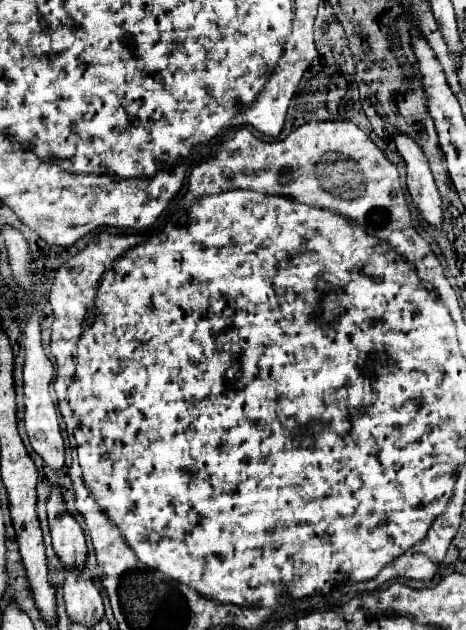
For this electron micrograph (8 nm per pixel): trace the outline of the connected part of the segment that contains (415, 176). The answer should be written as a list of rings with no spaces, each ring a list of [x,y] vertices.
[[[397,132],[395,138],[397,138],[395,140],[397,150],[407,164],[407,190],[409,190],[417,210],[421,212],[421,216],[433,230],[443,232],[441,196],[433,182],[433,176],[431,176],[431,170],[427,164],[427,156],[409,136]]]

